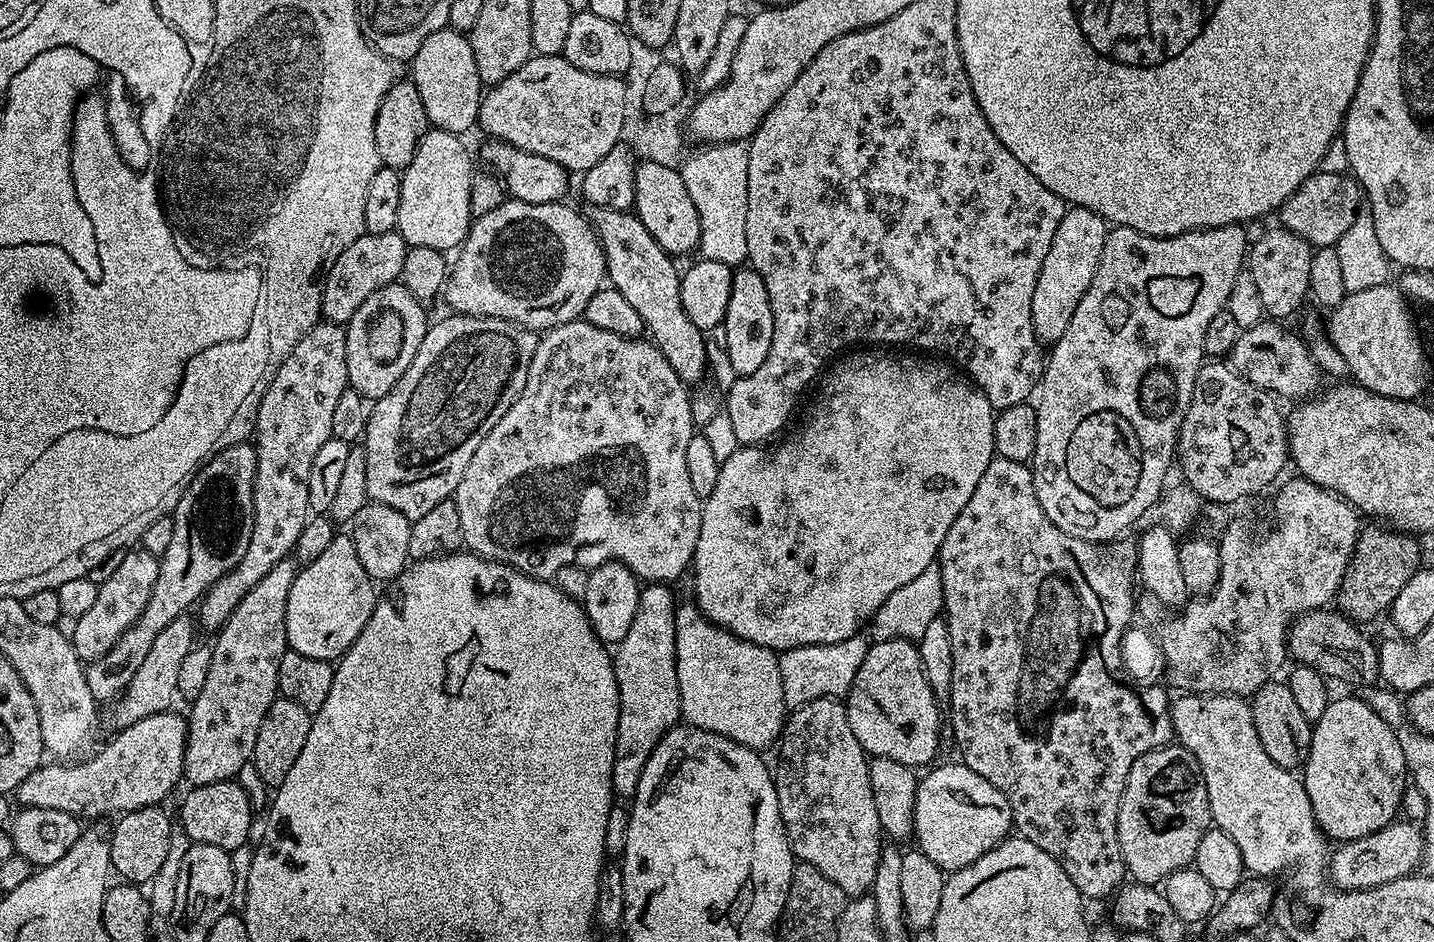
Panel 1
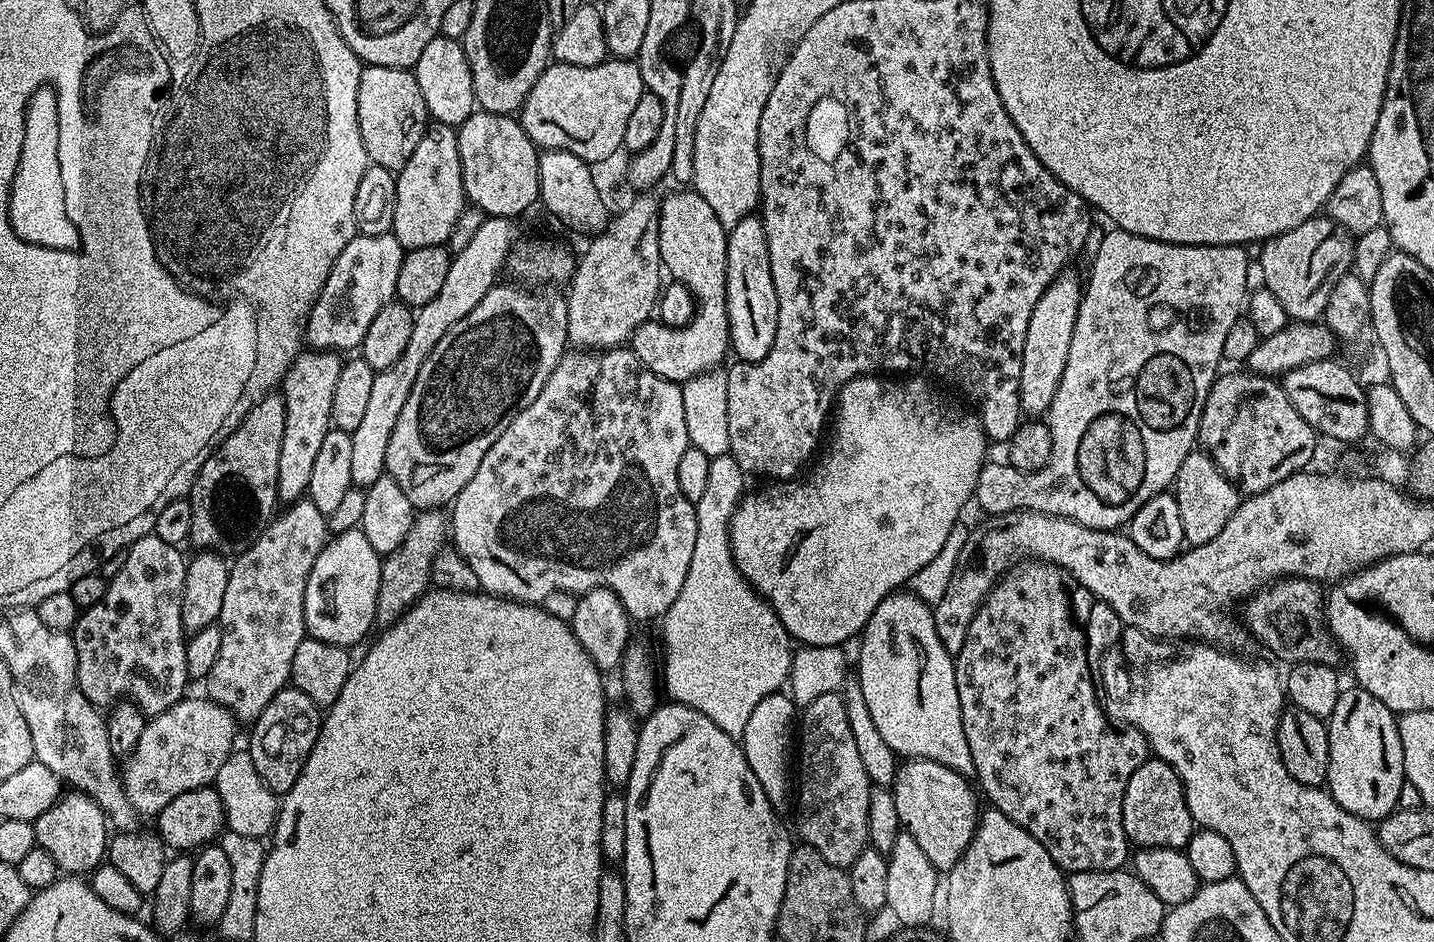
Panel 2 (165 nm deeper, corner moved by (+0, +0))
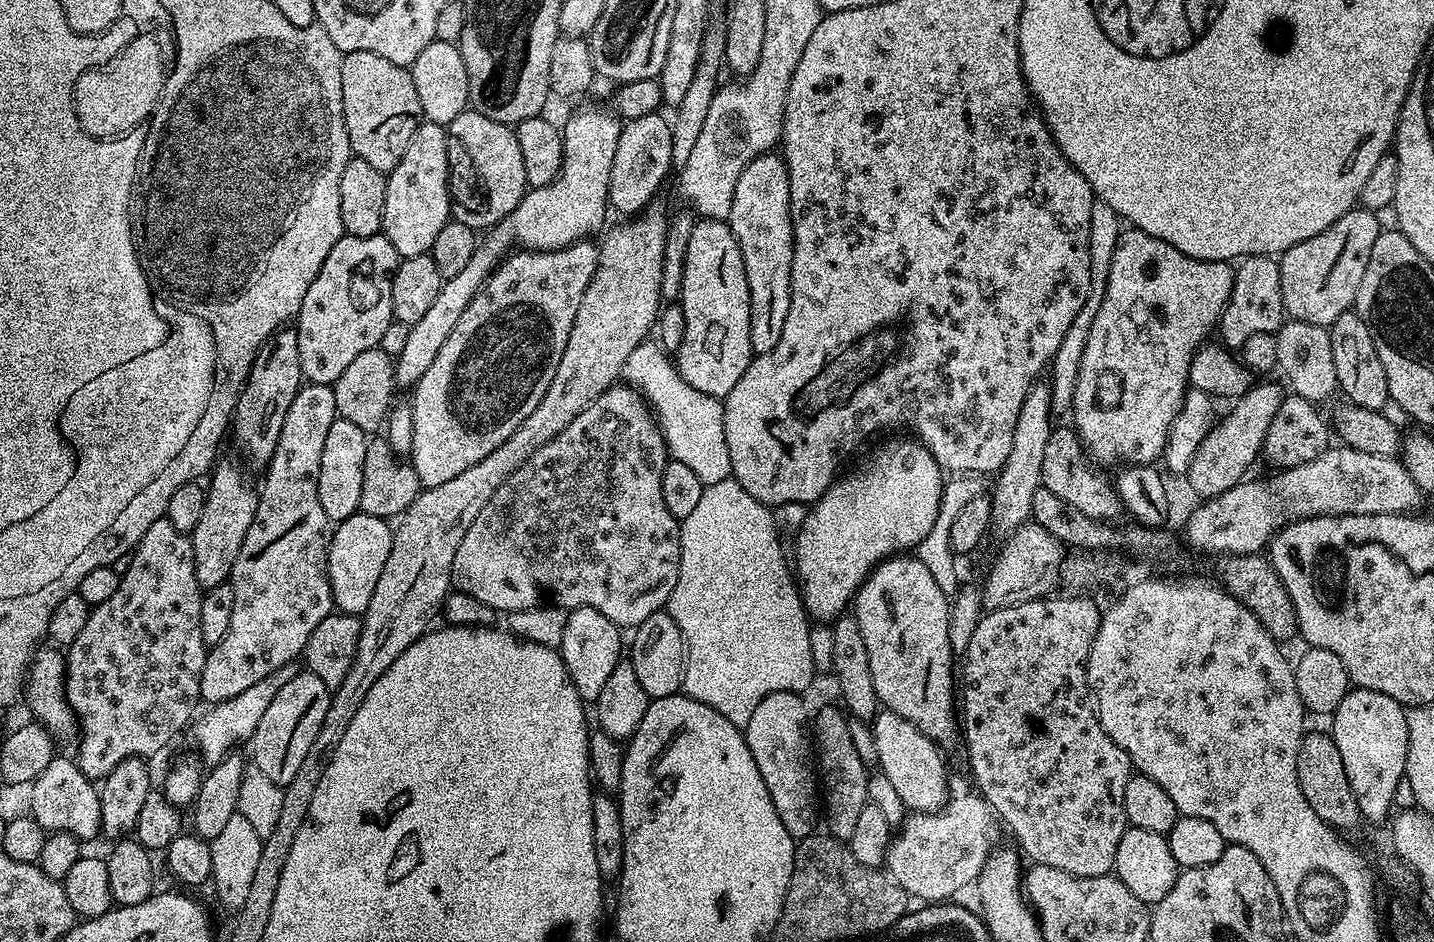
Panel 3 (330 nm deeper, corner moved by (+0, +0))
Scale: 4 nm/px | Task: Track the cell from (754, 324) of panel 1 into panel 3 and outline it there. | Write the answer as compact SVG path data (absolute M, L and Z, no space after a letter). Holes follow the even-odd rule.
M765 152L754 158L738 186L734 186L734 206L726 221L742 250L746 282L750 286L750 342L755 355L772 352L782 338L786 314L790 310L790 266L794 258L794 234L790 214L790 182L783 155Z

